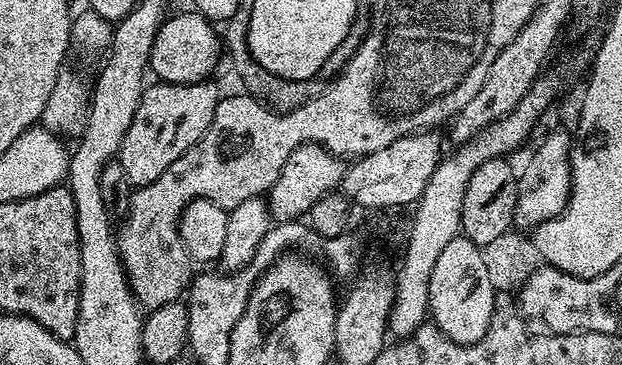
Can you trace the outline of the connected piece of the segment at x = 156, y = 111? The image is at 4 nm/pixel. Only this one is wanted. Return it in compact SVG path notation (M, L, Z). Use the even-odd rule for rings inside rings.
M208 80L196 81L194 85L171 85L153 83L141 95L139 111L123 135L119 163L127 171L130 186L140 187L155 183L179 155L183 155L207 131L215 115L219 92Z

